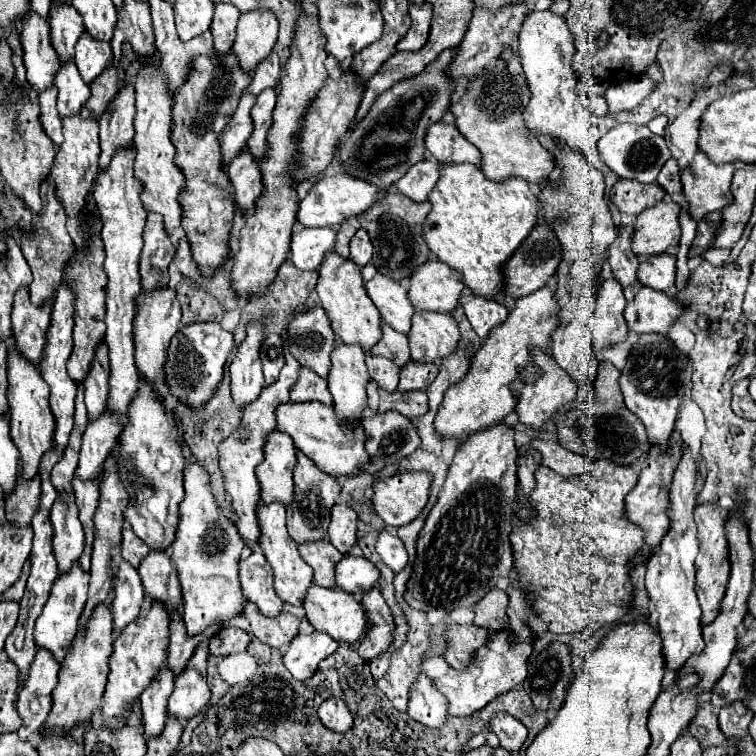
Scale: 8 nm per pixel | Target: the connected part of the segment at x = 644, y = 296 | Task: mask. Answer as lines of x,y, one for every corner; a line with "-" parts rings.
642,287
634,301
626,305
624,317
628,327
636,333
662,333
666,335
672,325
686,313
686,305
676,297
660,293
656,289

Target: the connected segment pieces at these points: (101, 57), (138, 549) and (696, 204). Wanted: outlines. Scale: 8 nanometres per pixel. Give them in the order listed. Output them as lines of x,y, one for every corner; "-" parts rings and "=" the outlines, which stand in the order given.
82,33
80,41
76,43
74,63
84,83
92,85
92,81
100,77
104,69
110,67
110,61
112,61
110,45
100,45
100,41
88,41
88,33
=
126,527
122,535
124,535
122,545
120,545
122,559
128,561
134,569
138,569
140,561
150,553
150,549
144,545
144,541
140,541
140,537
136,537
136,533
132,531
132,527
=
698,153
680,173
688,213
694,221
704,219
712,211
722,211
732,203
730,185
734,171
734,165
712,165
704,153

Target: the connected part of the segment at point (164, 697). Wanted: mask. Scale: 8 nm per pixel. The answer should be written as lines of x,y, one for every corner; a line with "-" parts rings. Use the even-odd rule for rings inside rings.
164,667
160,671
160,677
156,677
156,681
152,681
152,685
148,689
144,689
144,693
140,695
142,729
148,739
160,737
160,733
164,731
164,725
166,725
164,709
166,709
172,689
174,689
174,677

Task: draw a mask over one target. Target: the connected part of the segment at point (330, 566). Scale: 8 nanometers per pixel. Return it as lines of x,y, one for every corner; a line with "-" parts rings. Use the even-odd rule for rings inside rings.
330,541
300,545
302,559
314,569
314,583
320,587
336,587
336,563
344,557

